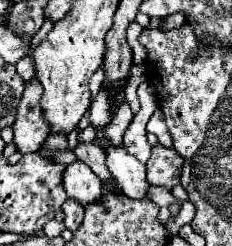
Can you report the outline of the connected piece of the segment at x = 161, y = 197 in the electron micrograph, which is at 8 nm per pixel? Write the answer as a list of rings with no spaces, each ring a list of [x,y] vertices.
[[[151,186],[149,190],[151,190],[151,192],[147,194],[147,198],[149,198],[149,200],[153,200],[157,206],[169,206],[169,204],[177,202],[177,200],[171,196],[171,192],[169,192],[169,190],[155,188],[155,186]]]

